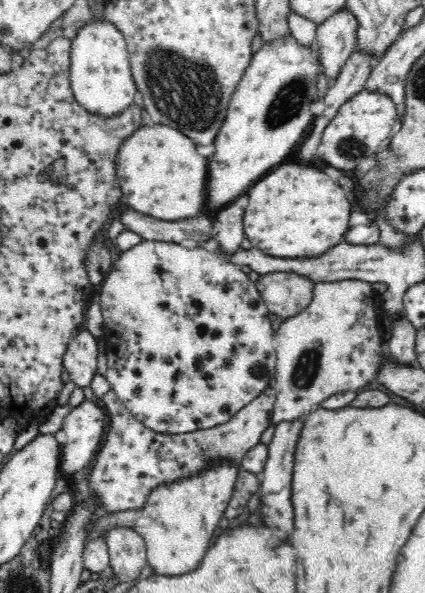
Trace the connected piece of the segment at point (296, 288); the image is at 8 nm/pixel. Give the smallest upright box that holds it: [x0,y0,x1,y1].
[254,273,315,318]

